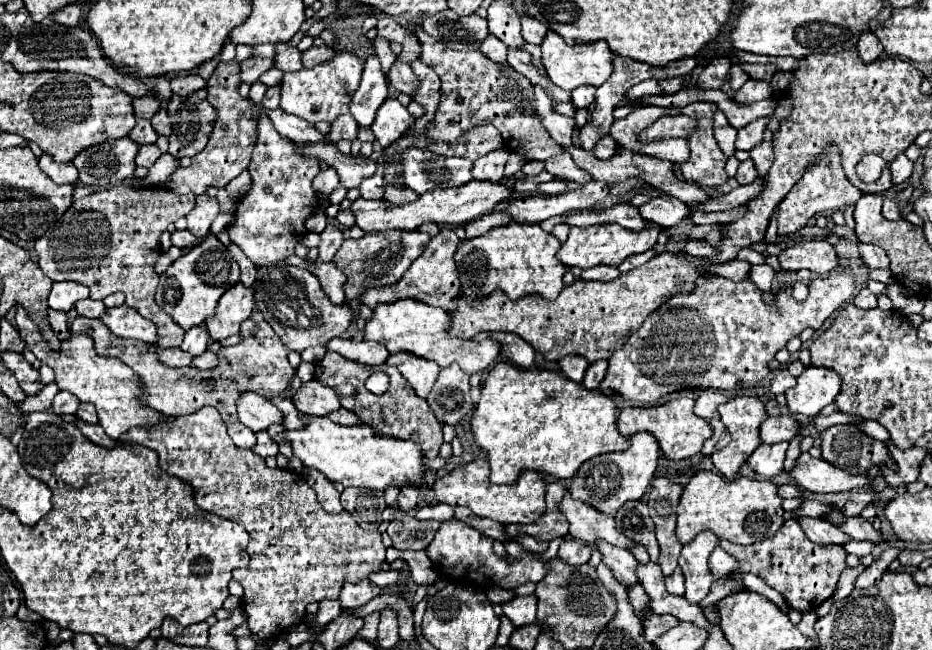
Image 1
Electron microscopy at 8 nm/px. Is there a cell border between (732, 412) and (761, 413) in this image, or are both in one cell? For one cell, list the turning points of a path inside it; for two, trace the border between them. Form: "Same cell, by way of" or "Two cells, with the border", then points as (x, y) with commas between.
Same cell, by way of (747, 419)

